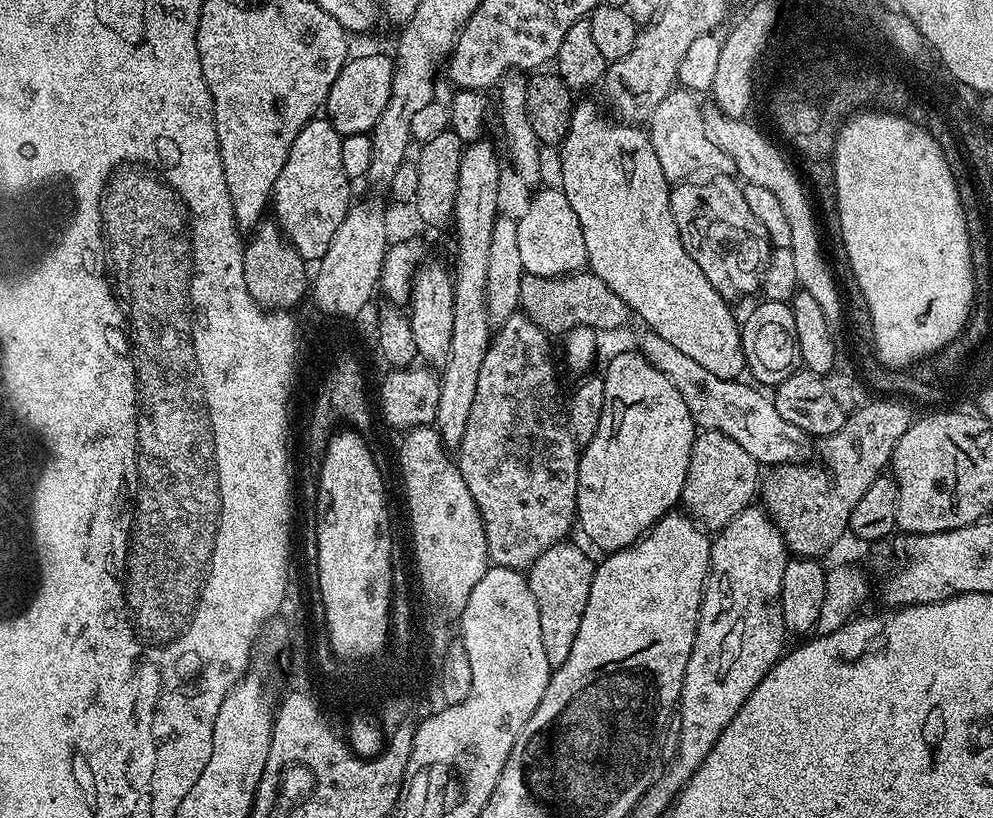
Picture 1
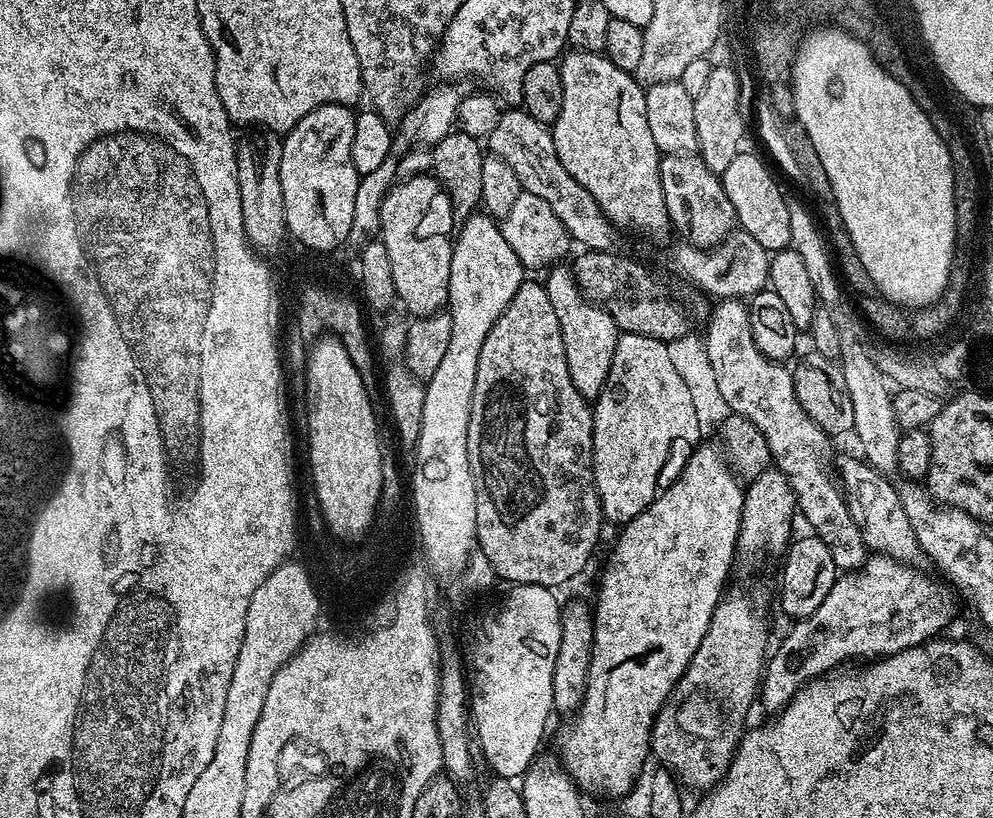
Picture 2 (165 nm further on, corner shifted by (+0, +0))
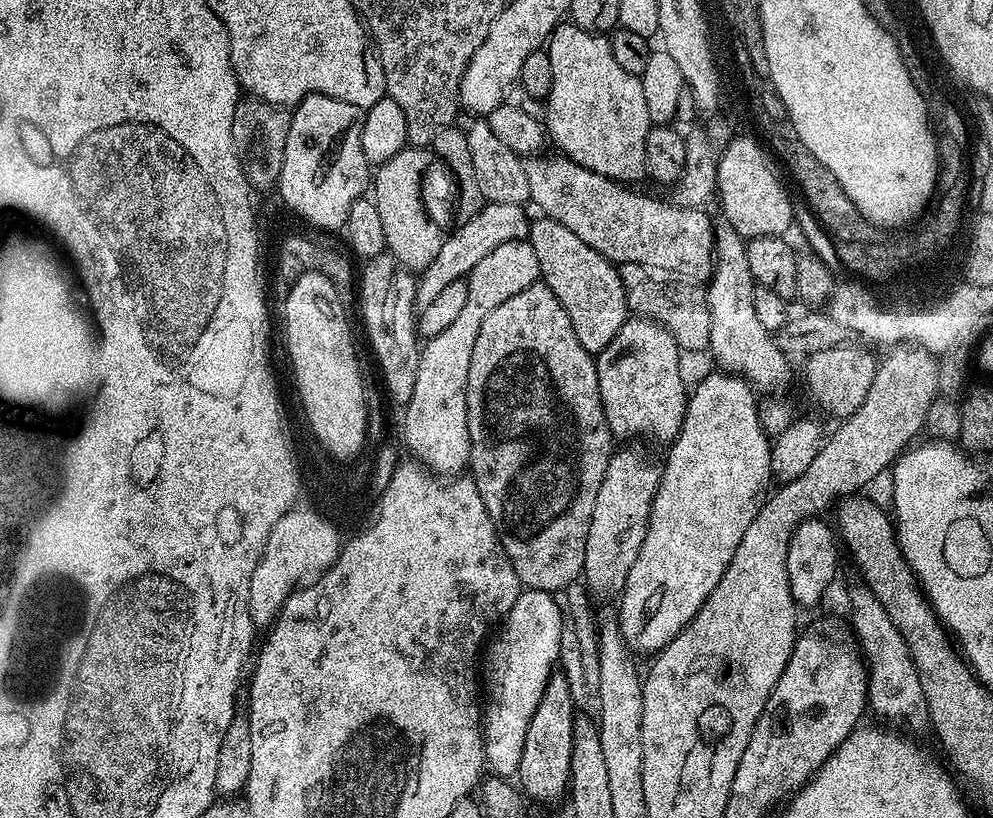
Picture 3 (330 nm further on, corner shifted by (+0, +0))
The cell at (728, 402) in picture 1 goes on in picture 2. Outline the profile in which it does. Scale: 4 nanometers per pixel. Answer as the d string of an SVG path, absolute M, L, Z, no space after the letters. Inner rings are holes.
M844 456L838 460L838 480L842 485L844 500L848 503L850 518L854 518L854 526L858 526L869 553L889 556L913 566L925 563L926 557L918 546L918 538L914 538L910 518L906 518L906 510L902 510L897 485L892 485L885 473L876 471L863 459Z

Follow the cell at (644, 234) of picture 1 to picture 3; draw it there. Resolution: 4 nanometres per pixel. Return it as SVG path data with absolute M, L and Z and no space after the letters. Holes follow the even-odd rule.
M561 22L549 36L546 51L550 66L554 66L554 86L546 101L546 132L551 143L553 140L567 159L609 180L632 182L628 180L645 179L646 138L654 125L650 114L646 114L646 98L642 94L640 77L626 74L626 70L614 62L611 39L604 34L582 30L577 24Z

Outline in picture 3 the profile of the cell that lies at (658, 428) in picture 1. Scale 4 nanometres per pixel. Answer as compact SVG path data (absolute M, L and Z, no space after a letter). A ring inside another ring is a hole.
M630 318L618 334L598 354L596 373L608 428L613 437L644 436L652 432L656 440L675 440L684 425L688 396L680 373L682 350L661 324Z

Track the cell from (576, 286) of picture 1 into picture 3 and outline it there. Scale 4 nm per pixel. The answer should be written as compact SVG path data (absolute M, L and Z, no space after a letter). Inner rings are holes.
M632 266L623 273L624 293L628 299L628 311L633 317L653 320L670 333L676 345L685 353L708 352L710 342L710 306L708 294L703 287L687 282L652 284L649 288L640 285L641 269Z

